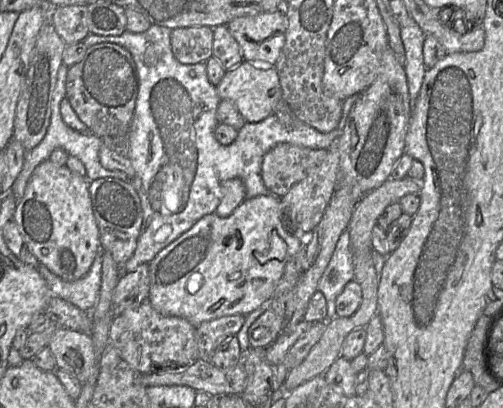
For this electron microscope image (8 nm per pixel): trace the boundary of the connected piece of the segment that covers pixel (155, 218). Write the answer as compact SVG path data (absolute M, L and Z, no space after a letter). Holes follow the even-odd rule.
M152 24L144 33L131 33L126 30L120 36L105 36L105 41L108 43L118 44L131 53L139 76L139 92L133 121L128 132L125 155L130 159L136 172L131 183L140 198L143 221L136 250L122 268L122 273L135 271L138 266L149 264L160 251L188 231L199 219L214 213L222 199L223 182L240 178L246 188L245 199L270 194L261 177L261 166L266 153L279 143L314 150L327 150L334 139L342 136L348 115L360 96L355 94L343 101L339 125L329 133L321 133L296 117L292 125L283 125L278 117L272 114L257 123L246 122L239 129L238 136L232 144L221 145L214 134L219 124L217 108L221 98L216 86L212 85L208 79L206 62L182 64L177 61L171 48L171 31L167 27ZM149 47L154 47L159 56L154 66L145 62L145 52Z

